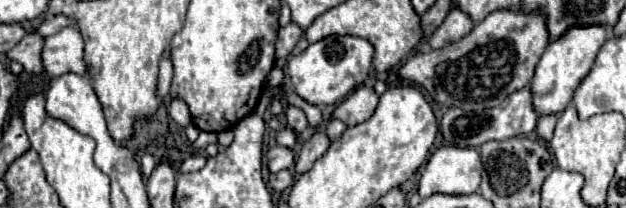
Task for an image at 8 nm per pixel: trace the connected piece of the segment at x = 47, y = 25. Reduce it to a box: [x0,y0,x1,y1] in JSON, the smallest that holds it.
[38,17,76,37]

